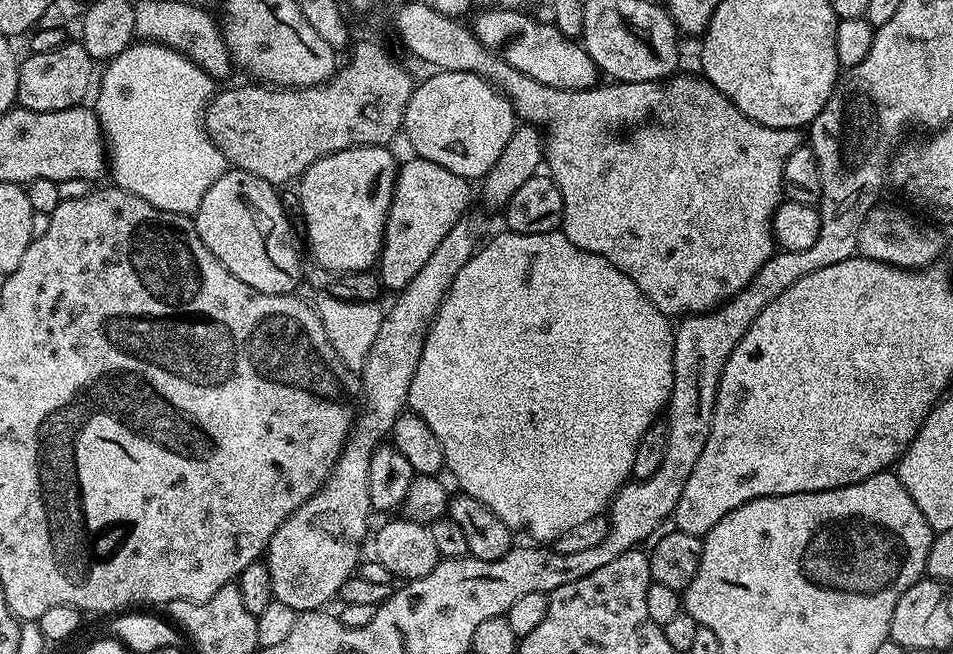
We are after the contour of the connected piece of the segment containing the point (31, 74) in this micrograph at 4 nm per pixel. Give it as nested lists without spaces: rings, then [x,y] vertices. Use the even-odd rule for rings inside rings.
[[[66,42],[52,52],[25,55],[19,61],[19,68],[16,104],[26,110],[49,112],[74,108],[83,105],[94,88],[94,62],[79,42]]]

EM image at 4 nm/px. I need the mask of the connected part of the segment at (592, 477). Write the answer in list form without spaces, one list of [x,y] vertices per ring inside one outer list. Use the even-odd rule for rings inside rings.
[[[507,230],[501,232],[501,236],[494,237],[485,248],[483,245],[479,250],[473,252],[470,262],[466,262],[466,266],[462,266],[462,270],[458,270],[458,278],[454,278],[454,282],[450,286],[450,290],[446,294],[438,314],[433,318],[432,325],[428,327],[428,336],[424,339],[424,345],[422,346],[422,356],[418,358],[418,370],[410,382],[407,407],[419,414],[422,422],[426,422],[426,426],[430,426],[430,430],[434,430],[435,436],[438,437],[438,442],[442,442],[442,454],[444,455],[447,471],[449,473],[452,471],[452,476],[456,479],[457,486],[460,487],[457,489],[463,495],[470,498],[478,498],[478,502],[482,502],[482,506],[494,510],[494,514],[498,514],[498,518],[502,518],[502,522],[506,522],[506,526],[512,529],[513,533],[520,534],[520,532],[525,532],[526,535],[533,536],[536,539],[533,541],[551,542],[558,538],[558,534],[571,530],[574,526],[579,526],[581,522],[586,522],[586,518],[594,518],[601,515],[611,505],[616,491],[632,476],[634,450],[638,446],[638,438],[642,438],[642,434],[646,434],[648,427],[657,421],[659,416],[656,415],[659,412],[661,415],[665,411],[667,402],[672,396],[672,337],[674,335],[674,324],[669,317],[662,314],[662,310],[658,310],[658,306],[654,306],[654,302],[650,302],[650,298],[646,298],[646,294],[642,294],[642,290],[638,290],[638,286],[633,280],[626,278],[626,274],[622,274],[622,270],[618,270],[610,262],[606,262],[606,258],[574,246],[574,242],[570,242],[570,238],[566,238],[563,231],[557,230],[546,234],[530,234],[529,236]]]

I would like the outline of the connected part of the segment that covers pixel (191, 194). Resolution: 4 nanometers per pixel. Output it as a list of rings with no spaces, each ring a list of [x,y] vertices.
[[[133,42],[115,58],[103,65],[98,87],[94,92],[94,111],[104,132],[106,151],[110,161],[111,183],[126,190],[158,210],[192,216],[202,202],[206,190],[222,178],[229,167],[222,150],[208,136],[204,128],[203,111],[217,91],[217,81],[206,74],[189,56],[163,42]]]

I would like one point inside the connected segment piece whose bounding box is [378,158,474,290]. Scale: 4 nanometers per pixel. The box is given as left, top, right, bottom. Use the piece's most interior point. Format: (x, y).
(428, 200)

